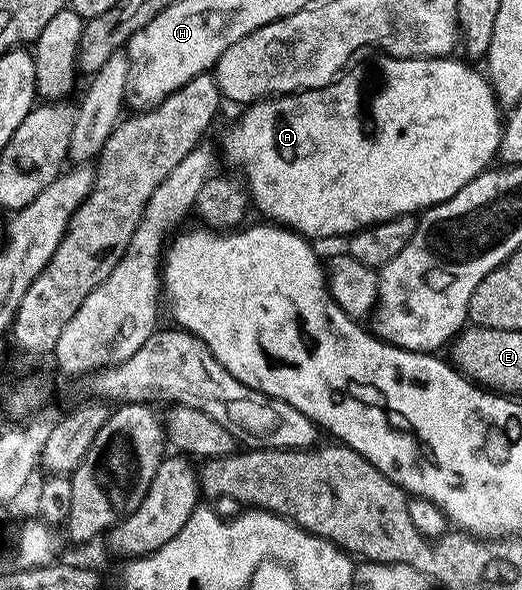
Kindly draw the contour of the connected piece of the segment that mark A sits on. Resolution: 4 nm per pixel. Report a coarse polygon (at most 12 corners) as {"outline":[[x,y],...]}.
{"outline":[[391,57],[219,143],[262,218],[348,238],[494,164],[480,68]]}

